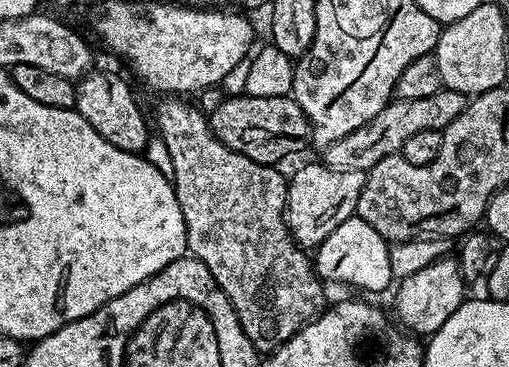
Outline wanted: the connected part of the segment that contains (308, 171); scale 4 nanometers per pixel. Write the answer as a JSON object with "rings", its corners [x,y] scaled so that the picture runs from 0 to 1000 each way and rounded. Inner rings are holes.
{"rings":[[[633,441],[597,447],[566,490],[558,553],[558,597],[583,665],[599,681],[619,681],[680,594],[699,586],[703,540],[711,529],[717,471],[703,463],[656,463]]]}

